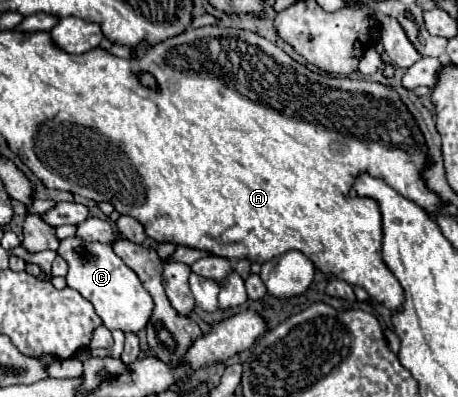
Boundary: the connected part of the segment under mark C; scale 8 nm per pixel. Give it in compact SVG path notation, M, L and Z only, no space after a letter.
M74 236L74 238L60 240L60 246L56 252L68 262L68 274L66 274L68 286L78 290L88 302L92 302L96 314L102 318L108 330L122 330L122 332L138 334L140 330L146 328L154 310L154 300L144 290L136 272L130 270L114 254L114 250L108 244L84 242Z

